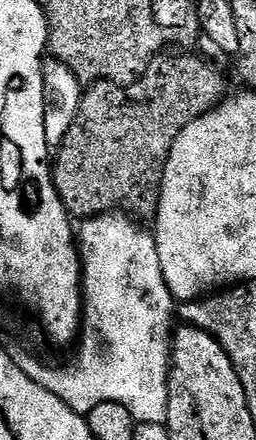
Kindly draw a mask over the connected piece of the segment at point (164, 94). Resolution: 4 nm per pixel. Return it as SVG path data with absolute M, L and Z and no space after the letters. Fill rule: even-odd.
M193 54L190 57L186 57L184 68L180 68L180 64L182 64L182 62L168 62L168 58L165 58L164 61L151 61L145 67L143 74L144 82L140 82L140 70L137 71L137 75L135 75L133 79L109 79L99 77L88 81L86 84L87 90L82 95L74 125L69 133L68 142L62 144L57 153L57 155L59 154L58 162L56 163L55 161L52 166L53 184L64 207L68 209L68 213L73 219L83 220L86 218L95 218L97 214L107 214L120 207L126 212L136 210L138 214L136 216L140 218L143 218L142 216L148 216L148 218L150 218L155 215L159 202L160 184L163 178L165 160L172 150L177 135L180 134L181 129L184 128L186 124L196 118L202 117L202 115L212 109L213 106L217 106L218 103L223 102L227 91L226 82L223 76L217 71L219 69L213 63L210 63L207 58Z

